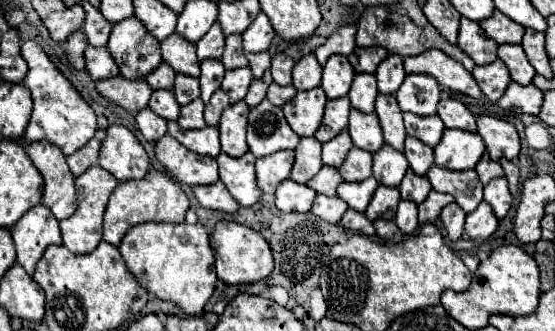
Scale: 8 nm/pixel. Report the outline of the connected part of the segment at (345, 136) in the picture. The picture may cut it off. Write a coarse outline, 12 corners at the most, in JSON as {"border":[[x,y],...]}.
{"border":[[349,131],[323,143],[323,163],[339,167],[353,147]]}

